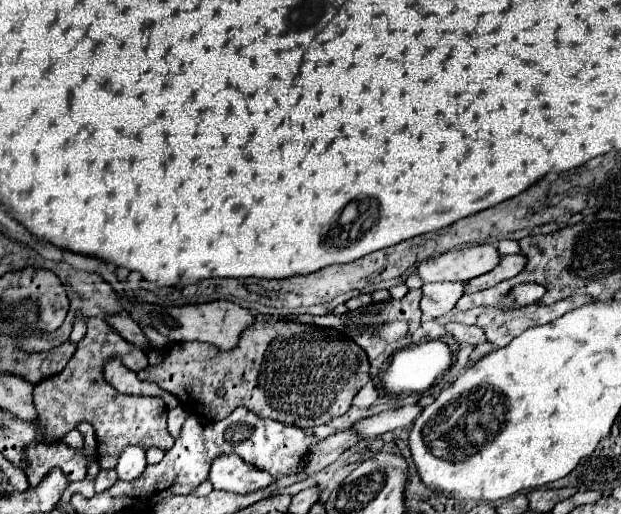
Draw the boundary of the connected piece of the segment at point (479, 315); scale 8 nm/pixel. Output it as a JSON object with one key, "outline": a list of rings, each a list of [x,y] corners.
{"outline":[[[572,295],[572,297],[566,297],[558,303],[554,303],[552,307],[548,305],[530,305],[530,307],[522,307],[522,309],[510,309],[510,311],[502,311],[502,309],[494,309],[494,307],[476,307],[476,309],[470,309],[470,311],[452,311],[450,315],[444,315],[438,319],[438,323],[450,323],[450,321],[456,321],[456,323],[464,323],[464,325],[476,325],[476,327],[482,327],[488,341],[496,347],[506,347],[514,337],[518,337],[520,333],[524,333],[526,329],[534,327],[534,325],[546,325],[558,317],[562,317],[564,313],[572,311],[572,309],[578,309],[582,305],[588,305],[592,303],[594,297],[590,295]]]}

